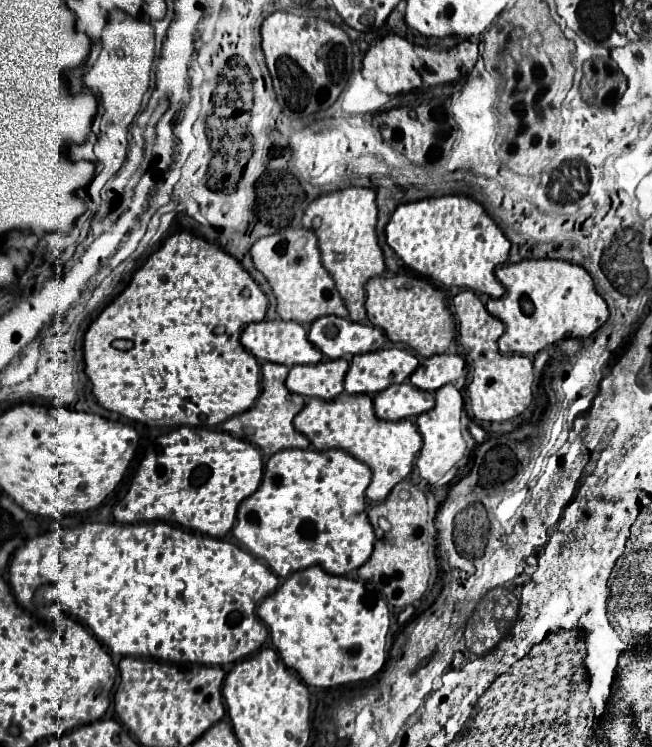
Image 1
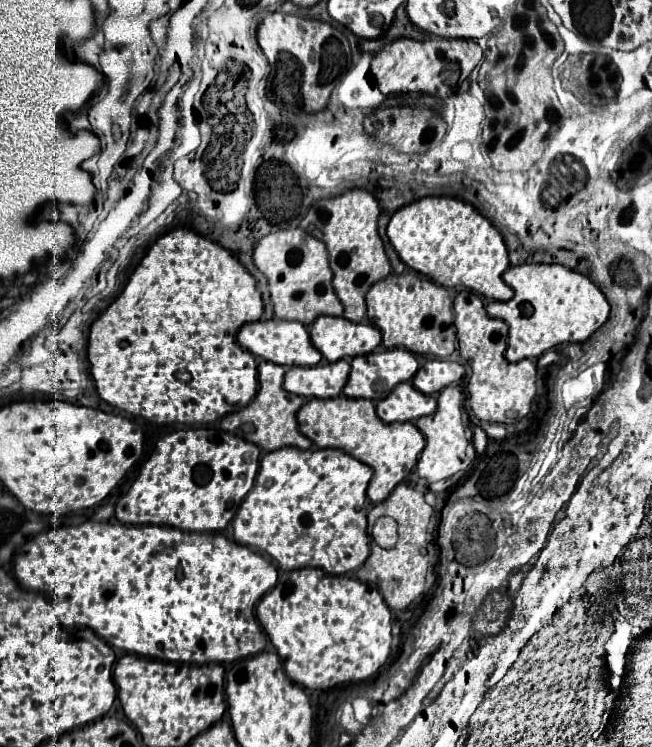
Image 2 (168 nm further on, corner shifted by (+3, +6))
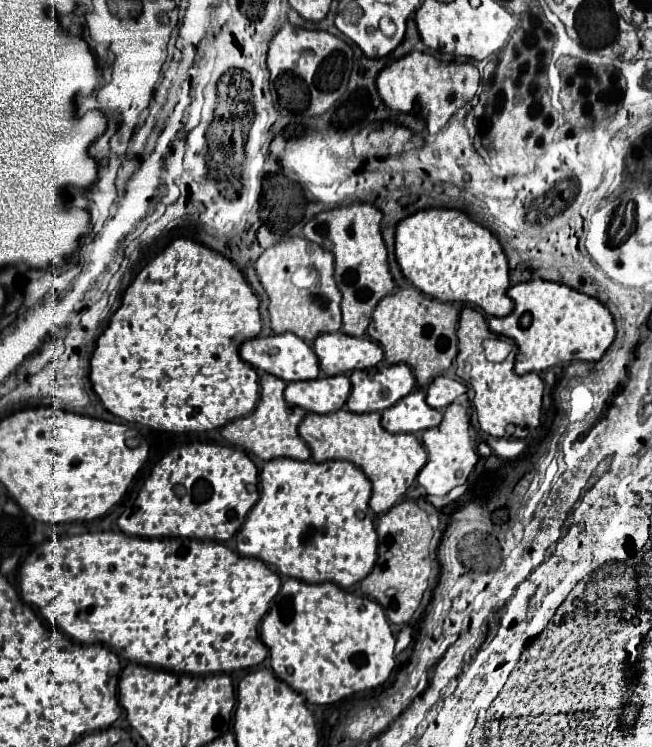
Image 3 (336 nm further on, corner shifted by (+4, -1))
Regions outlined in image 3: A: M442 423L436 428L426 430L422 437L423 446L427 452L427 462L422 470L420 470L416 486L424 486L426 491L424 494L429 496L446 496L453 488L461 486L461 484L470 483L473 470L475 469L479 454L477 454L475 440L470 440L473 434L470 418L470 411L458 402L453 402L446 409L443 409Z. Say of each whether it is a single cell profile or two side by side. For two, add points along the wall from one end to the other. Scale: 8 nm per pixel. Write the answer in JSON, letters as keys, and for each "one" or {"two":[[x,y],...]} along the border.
{"A":"one"}

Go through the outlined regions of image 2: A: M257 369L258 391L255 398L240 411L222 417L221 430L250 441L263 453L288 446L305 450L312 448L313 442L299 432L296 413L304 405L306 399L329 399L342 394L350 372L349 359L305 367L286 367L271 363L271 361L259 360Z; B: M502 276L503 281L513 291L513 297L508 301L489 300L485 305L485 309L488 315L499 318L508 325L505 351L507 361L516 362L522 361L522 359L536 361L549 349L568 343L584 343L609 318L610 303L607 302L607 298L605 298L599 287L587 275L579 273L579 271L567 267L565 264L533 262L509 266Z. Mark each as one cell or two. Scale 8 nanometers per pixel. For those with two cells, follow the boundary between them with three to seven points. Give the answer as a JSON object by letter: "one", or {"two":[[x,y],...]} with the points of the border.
{"A":{"two":[[287,367],[283,376],[283,386],[289,392],[306,398]]},"B":"one"}

